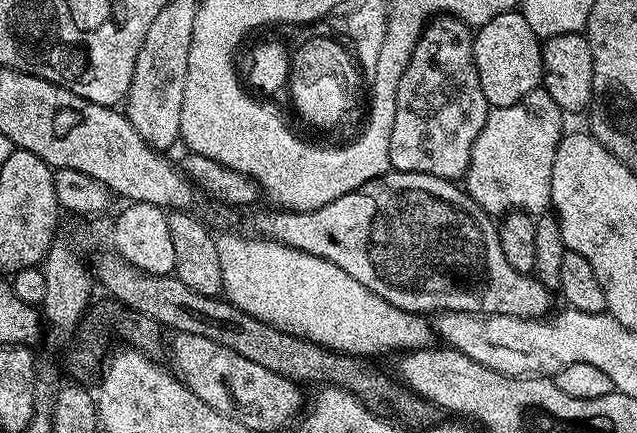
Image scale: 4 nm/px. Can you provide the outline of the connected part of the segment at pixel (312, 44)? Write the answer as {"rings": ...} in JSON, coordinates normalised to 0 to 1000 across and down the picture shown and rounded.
{"rings":[[[491,88],[458,122],[451,217],[455,217],[465,259],[482,284],[498,296],[520,296],[529,289],[553,254],[564,217],[567,169],[562,150],[549,118],[531,90],[526,92]]]}

